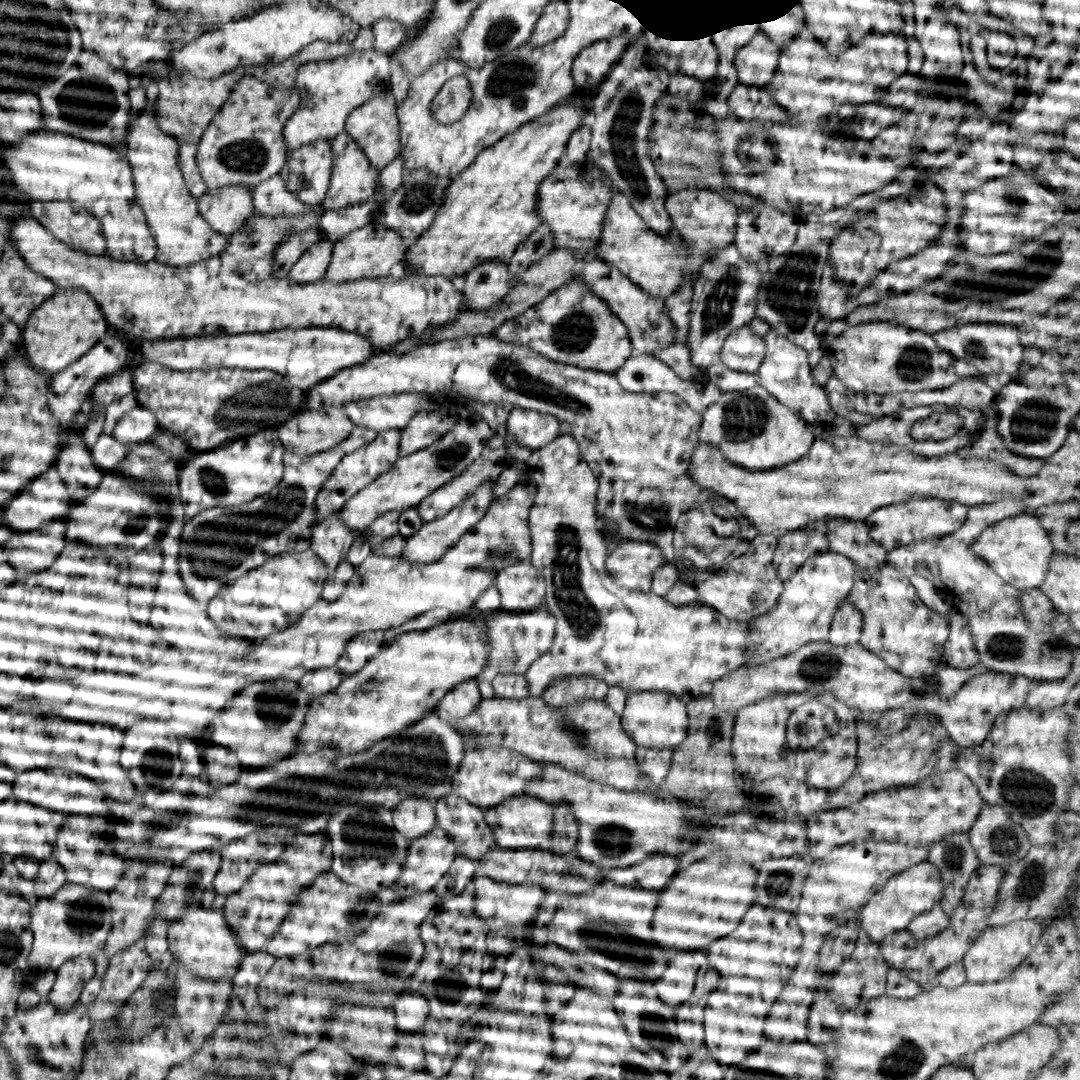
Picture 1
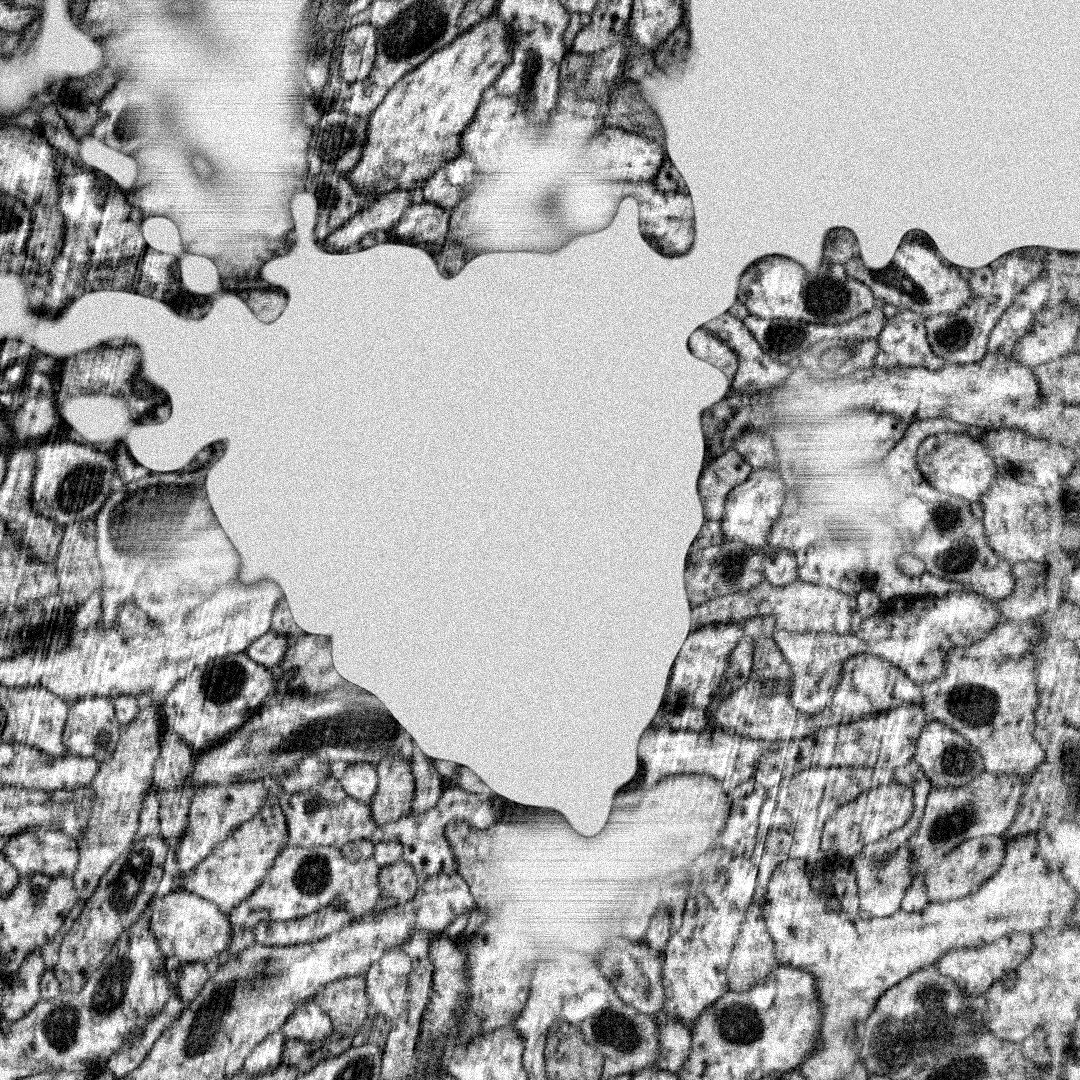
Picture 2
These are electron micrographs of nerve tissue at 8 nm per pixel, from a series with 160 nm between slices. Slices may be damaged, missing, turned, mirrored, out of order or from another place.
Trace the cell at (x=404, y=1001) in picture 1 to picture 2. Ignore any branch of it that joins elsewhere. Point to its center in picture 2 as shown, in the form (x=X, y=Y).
(x=386, y=983)

